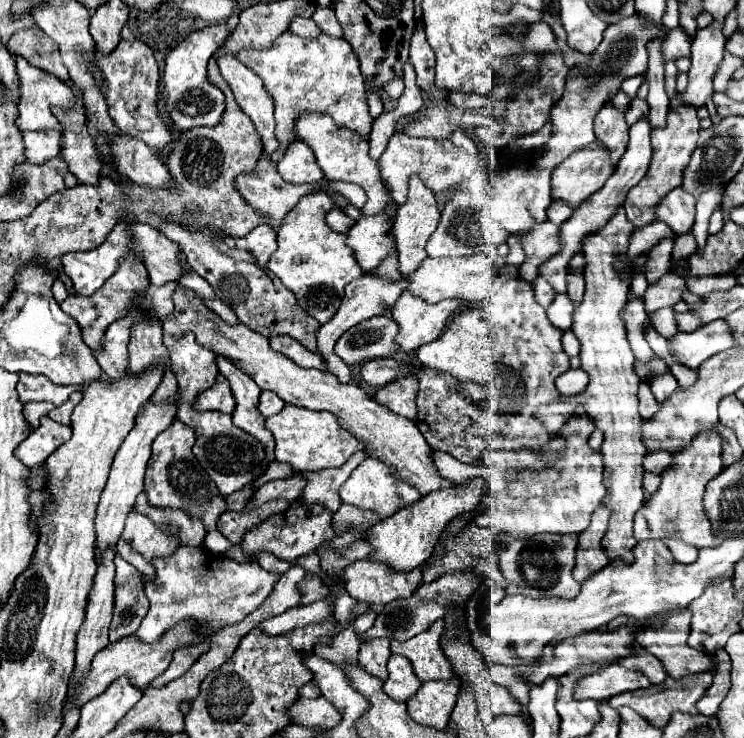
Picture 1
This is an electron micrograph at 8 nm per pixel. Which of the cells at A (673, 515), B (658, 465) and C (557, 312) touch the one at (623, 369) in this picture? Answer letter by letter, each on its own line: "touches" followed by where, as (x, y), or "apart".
A: touches (633, 519)
B: touches (642, 463)
C: touches (571, 317)

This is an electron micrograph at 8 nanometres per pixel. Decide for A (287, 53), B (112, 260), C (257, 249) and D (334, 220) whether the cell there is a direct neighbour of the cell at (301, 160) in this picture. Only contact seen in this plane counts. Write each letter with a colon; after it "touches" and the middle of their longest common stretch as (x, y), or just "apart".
A: touches (286, 150)
B: apart
C: apart
D: apart

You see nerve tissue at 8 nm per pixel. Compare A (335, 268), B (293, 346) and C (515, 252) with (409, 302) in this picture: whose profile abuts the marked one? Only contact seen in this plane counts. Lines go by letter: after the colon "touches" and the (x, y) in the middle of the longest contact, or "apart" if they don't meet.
A: apart
B: apart
C: apart

